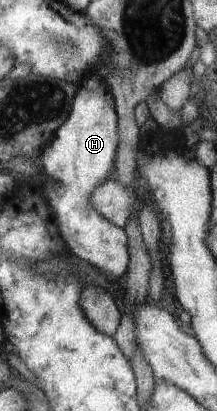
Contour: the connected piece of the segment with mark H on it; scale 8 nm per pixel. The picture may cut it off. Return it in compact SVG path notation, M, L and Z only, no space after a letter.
M94 72L94 76L84 78L84 82L82 82L82 86L76 92L76 98L72 102L70 116L56 130L52 144L42 152L42 166L48 174L48 178L54 178L56 182L51 184L50 188L42 188L40 194L48 202L50 210L54 212L62 240L76 254L77 259L81 259L84 263L102 272L108 272L108 274L121 278L126 274L130 261L126 232L107 220L106 216L100 214L92 204L92 196L98 190L98 186L102 186L108 182L109 176L116 174L116 156L118 156L119 142L118 116L116 115L113 95L109 86L102 82L101 76Z

